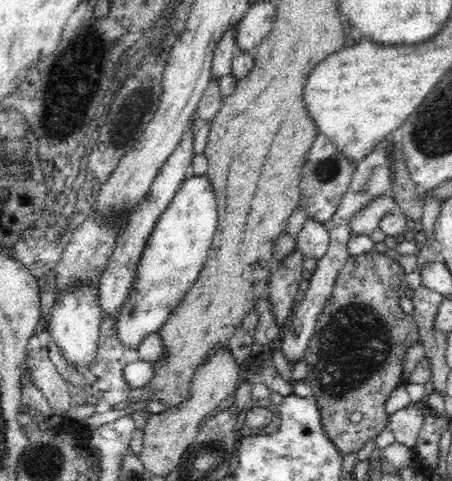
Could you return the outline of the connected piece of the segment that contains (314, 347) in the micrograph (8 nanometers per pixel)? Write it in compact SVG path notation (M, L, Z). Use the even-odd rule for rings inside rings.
M373 251L349 258L338 274L331 297L319 314L314 335L305 349L303 357L308 368L305 381L312 388L325 434L339 447L343 455L358 452L379 432L389 429L390 418L385 409L386 401L391 392L404 381L401 376L407 350L420 342L419 329L413 317L406 314L399 305L405 275L398 262L385 254Z

